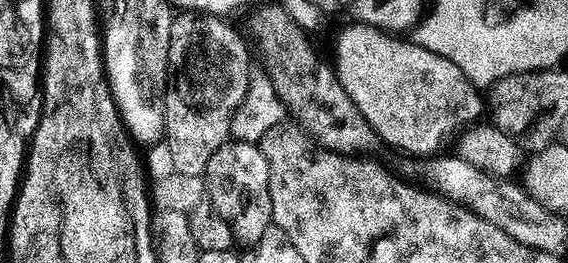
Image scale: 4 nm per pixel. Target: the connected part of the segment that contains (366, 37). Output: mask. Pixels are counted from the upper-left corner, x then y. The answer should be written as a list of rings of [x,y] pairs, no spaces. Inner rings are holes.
[[[358,21],[350,24],[335,39],[335,64],[333,69],[339,78],[339,84],[349,93],[365,121],[374,129],[384,144],[396,147],[407,155],[427,155],[434,157],[444,150],[451,134],[458,127],[466,125],[470,119],[479,119],[485,115],[485,99],[480,88],[461,73],[453,61],[441,57],[424,47],[418,47],[414,41],[403,37],[394,37],[377,27],[368,27]]]

